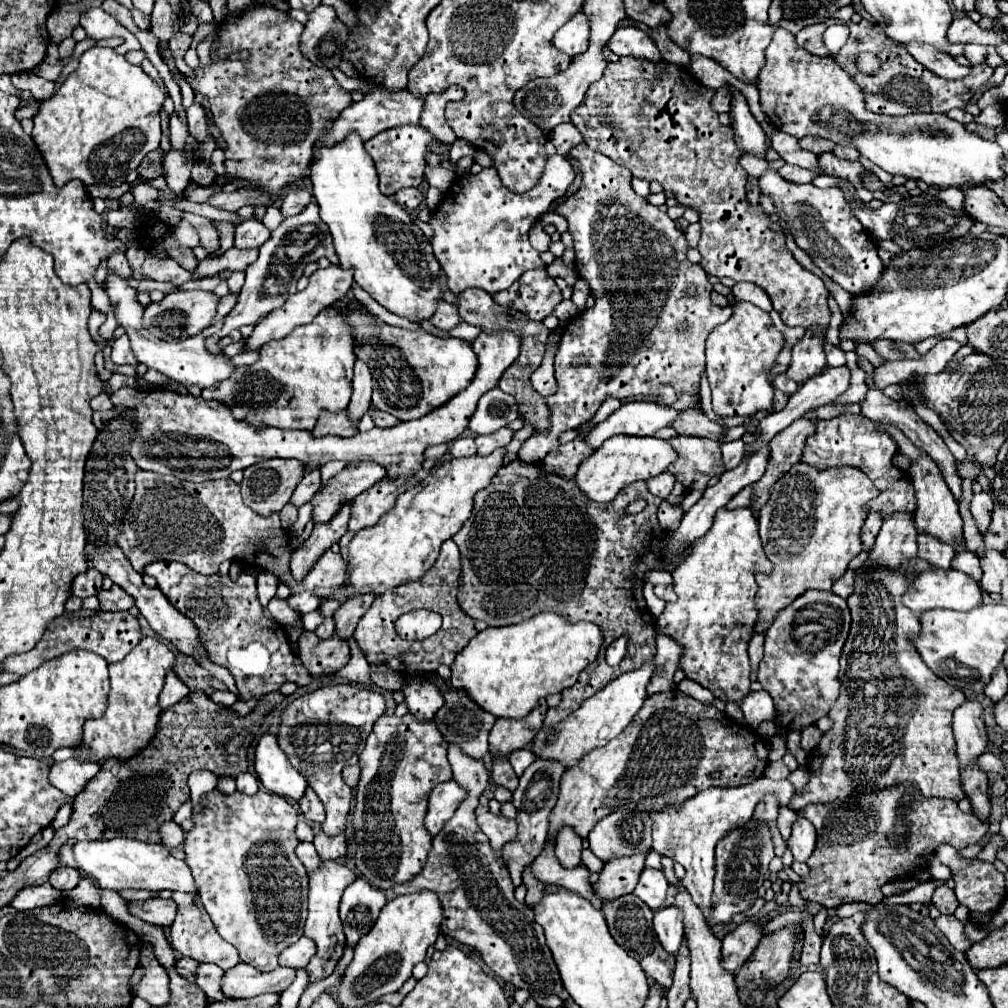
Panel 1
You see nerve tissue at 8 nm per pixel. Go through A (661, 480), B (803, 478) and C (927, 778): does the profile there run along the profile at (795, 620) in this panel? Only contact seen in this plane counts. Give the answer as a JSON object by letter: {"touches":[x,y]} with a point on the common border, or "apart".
{"A":"apart","B":{"touches":[793,600]},"C":{"touches":[840,655]}}

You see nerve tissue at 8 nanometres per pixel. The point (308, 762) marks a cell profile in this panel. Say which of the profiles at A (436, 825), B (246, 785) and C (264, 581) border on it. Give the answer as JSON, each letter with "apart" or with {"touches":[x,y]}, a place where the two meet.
{"A":"apart","B":"apart","C":"apart"}

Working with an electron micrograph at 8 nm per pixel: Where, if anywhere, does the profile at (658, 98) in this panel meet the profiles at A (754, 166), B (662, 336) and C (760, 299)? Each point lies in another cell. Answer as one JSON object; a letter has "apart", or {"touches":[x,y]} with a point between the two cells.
{"A":{"touches":[741,165]},"B":{"touches":[609,157]},"C":{"touches":[759,287]}}

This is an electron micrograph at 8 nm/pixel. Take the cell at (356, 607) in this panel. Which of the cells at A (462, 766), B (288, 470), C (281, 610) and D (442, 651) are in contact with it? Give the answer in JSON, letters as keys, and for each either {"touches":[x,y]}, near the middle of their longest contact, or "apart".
{"A":"apart","B":"apart","C":"apart","D":{"touches":[363,615]}}

